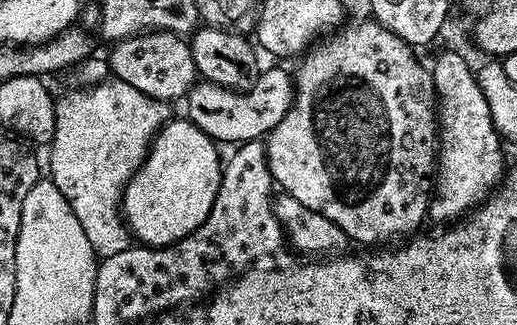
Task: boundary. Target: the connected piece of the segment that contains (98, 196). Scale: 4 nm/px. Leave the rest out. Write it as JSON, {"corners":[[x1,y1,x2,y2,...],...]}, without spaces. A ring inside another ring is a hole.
{"corners":[[110,78,103,83,97,83,94,87,85,87,77,90,81,91,73,91,70,95,65,95,62,99,58,98,56,100,54,137,53,142,47,147,47,152,49,152,49,171,47,171,47,175,48,178,53,180,54,185,59,189,59,193,63,193,63,197,67,197,67,205,71,205,71,213,75,213,76,219,79,220,79,225,83,225,83,233,87,233,87,241,91,241,93,252,98,257,123,253,123,249,131,246,131,236,121,213,121,197,125,194,125,186,131,181,134,173,139,170,141,162,147,157,154,137,169,122,171,118,171,112,169,112,170,104,164,99,147,97,147,93,139,93,139,89,135,89,135,85,127,85,121,79,115,78]]}

